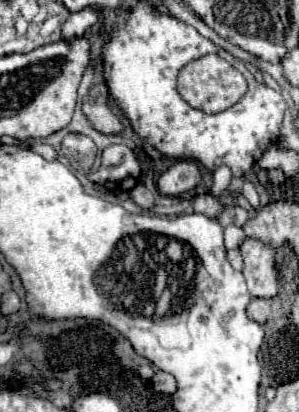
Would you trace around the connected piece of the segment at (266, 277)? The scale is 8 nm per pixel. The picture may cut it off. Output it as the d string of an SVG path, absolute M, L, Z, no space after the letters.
M246 238L240 246L244 268L242 274L248 284L248 292L254 298L274 298L280 294L280 276L276 266L276 250L262 241Z

